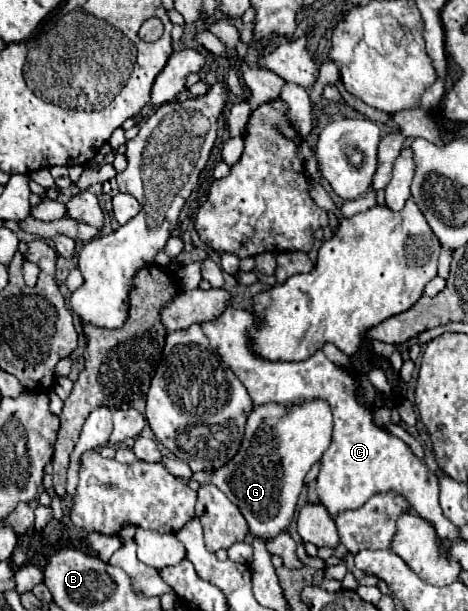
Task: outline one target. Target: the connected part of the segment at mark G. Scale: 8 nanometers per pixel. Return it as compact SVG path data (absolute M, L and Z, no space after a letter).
M310 399L298 405L256 405L246 421L244 439L234 459L230 459L222 469L194 473L192 479L198 483L212 483L222 489L248 521L250 533L268 539L288 529L304 477L328 449L330 435L332 413L324 399Z

